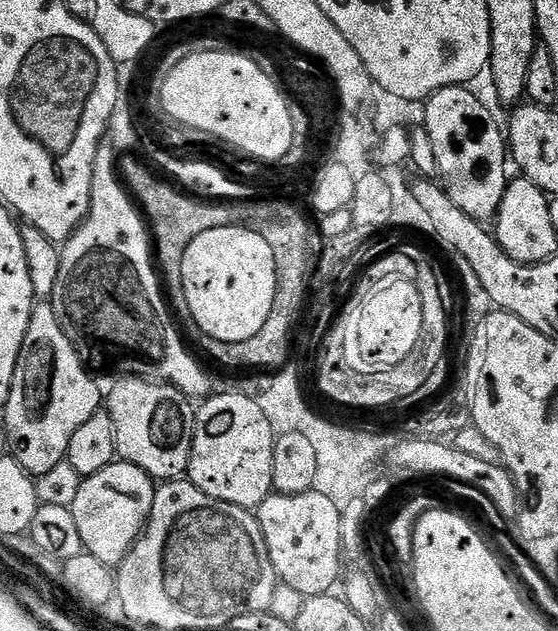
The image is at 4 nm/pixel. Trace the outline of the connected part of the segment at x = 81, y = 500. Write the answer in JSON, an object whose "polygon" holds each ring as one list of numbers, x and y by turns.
{"polygon":[[122,461,110,463,101,473,86,476,70,507,73,521,77,521,77,530,81,533,84,552,97,557,97,561,107,567,118,568,143,534,153,509,156,486,156,480,137,465]]}

